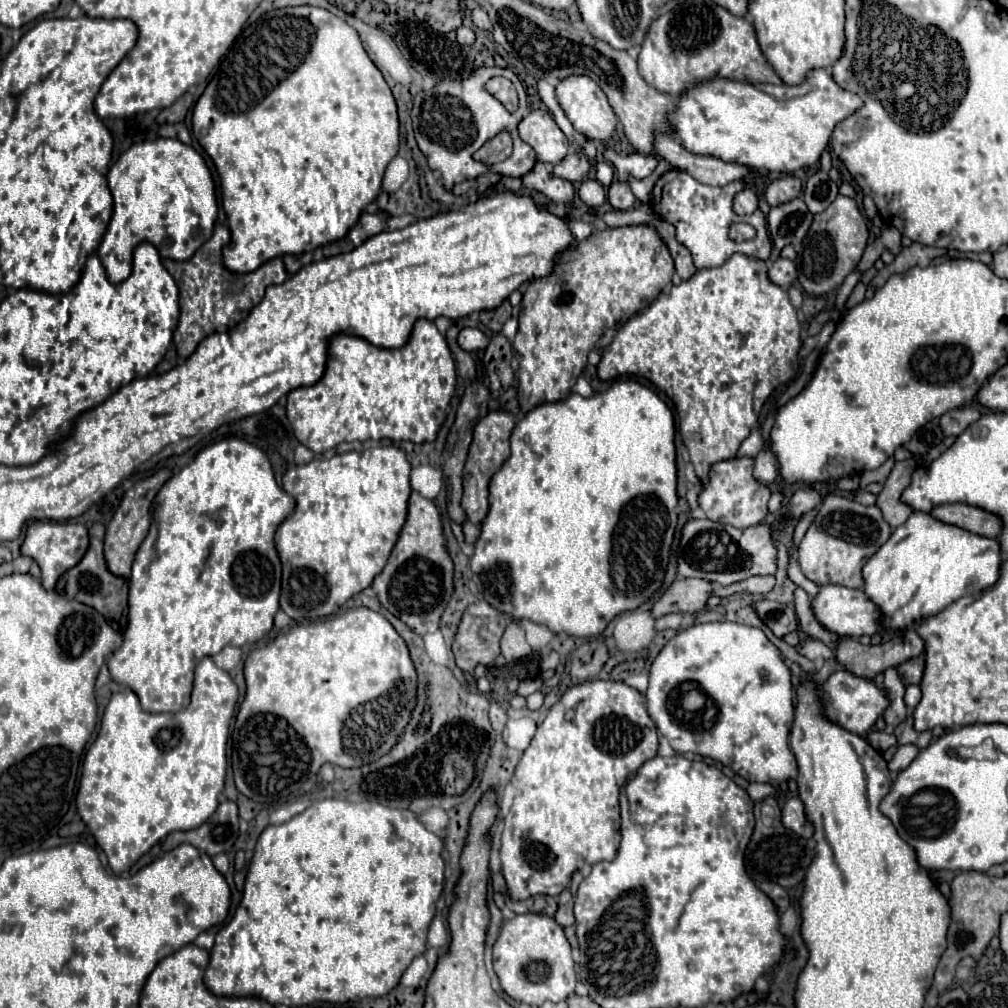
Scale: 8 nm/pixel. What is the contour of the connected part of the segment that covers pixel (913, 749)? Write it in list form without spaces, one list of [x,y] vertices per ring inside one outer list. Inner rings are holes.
[[[900,745],[896,755],[894,755],[894,759],[888,763],[888,767],[892,771],[902,771],[902,769],[906,769],[912,763],[912,759],[916,755],[918,755],[918,747],[916,745]]]

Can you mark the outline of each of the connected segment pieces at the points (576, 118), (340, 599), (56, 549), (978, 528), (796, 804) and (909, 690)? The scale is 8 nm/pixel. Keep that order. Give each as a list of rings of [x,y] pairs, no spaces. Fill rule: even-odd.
[[[572,75],[568,79],[562,79],[556,87],[556,97],[560,101],[560,107],[566,111],[566,117],[574,125],[574,129],[588,139],[596,139],[602,143],[610,143],[616,133],[616,115],[604,95],[604,91],[588,77],[584,75]]]
[[[384,445],[384,447],[376,447],[376,449],[364,449],[364,451],[348,451],[348,453],[338,453],[334,457],[316,457],[306,465],[296,465],[292,469],[288,469],[282,477],[282,487],[288,495],[292,495],[296,499],[296,509],[294,513],[278,527],[275,533],[274,542],[280,559],[282,559],[282,597],[280,597],[280,609],[286,611],[286,615],[290,615],[294,621],[314,621],[320,617],[328,617],[338,613],[336,607],[344,605],[352,595],[360,593],[362,589],[366,589],[374,577],[384,569],[392,547],[396,545],[398,533],[406,521],[406,513],[408,513],[408,499],[410,499],[410,463],[406,459],[406,453],[396,447],[396,445]]]
[[[36,521],[28,527],[26,531],[26,539],[22,543],[22,555],[32,557],[34,561],[38,561],[40,569],[42,569],[42,585],[46,589],[54,589],[58,577],[72,569],[72,565],[76,565],[80,561],[80,557],[84,557],[88,549],[88,529],[82,523],[52,523],[52,521]]]
[[[964,503],[938,505],[936,509],[930,511],[930,515],[936,517],[938,521],[944,521],[946,525],[956,525],[960,529],[966,529],[970,533],[976,533],[988,539],[996,539],[1002,531],[1002,523],[996,515]]]
[[[792,797],[786,801],[782,809],[782,821],[784,821],[784,827],[792,829],[798,837],[804,837],[804,839],[812,837],[812,825],[806,821],[804,805],[798,797]]]
[[[908,685],[908,687],[906,687],[904,703],[906,703],[908,707],[916,707],[916,705],[920,703],[920,697],[922,697],[922,693],[920,693],[920,687],[918,687],[918,685]]]

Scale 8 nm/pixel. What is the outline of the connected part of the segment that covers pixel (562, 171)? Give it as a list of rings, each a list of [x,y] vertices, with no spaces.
[[[576,151],[576,153],[568,153],[558,165],[554,165],[552,169],[552,175],[554,177],[560,177],[560,179],[566,179],[570,183],[576,183],[576,181],[584,181],[588,171],[590,171],[590,161],[584,153]]]

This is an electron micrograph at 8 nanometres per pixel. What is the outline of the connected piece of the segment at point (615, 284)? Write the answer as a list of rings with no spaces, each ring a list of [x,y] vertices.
[[[626,225],[614,229],[606,227],[604,231],[596,231],[588,239],[576,241],[568,249],[558,253],[552,273],[532,279],[522,295],[518,333],[512,343],[518,359],[520,411],[528,413],[536,405],[568,397],[572,385],[576,383],[588,361],[588,353],[596,347],[602,331],[608,327],[616,327],[618,323],[632,317],[632,313],[648,307],[656,299],[656,295],[672,283],[672,275],[674,261],[668,253],[666,243],[652,225]]]

